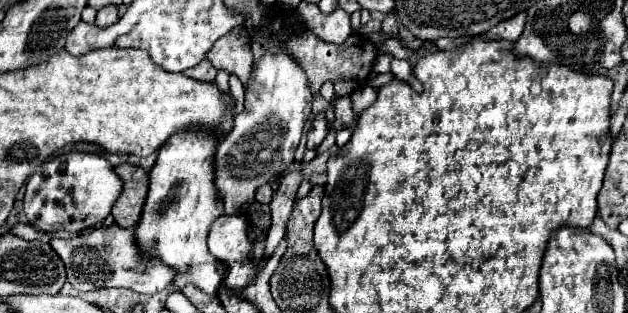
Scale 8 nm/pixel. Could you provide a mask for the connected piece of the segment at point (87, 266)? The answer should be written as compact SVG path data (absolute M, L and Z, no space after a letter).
M108 226L108 228L96 228L88 236L76 236L76 238L52 238L50 246L54 252L62 258L68 274L68 282L76 290L98 290L98 288L130 288L140 294L156 294L170 286L174 270L170 270L166 264L156 262L154 258L142 260L136 252L134 242L134 230L120 228L120 226Z

